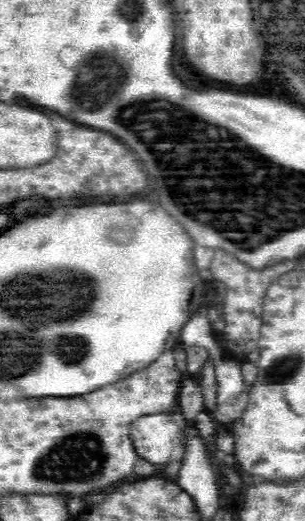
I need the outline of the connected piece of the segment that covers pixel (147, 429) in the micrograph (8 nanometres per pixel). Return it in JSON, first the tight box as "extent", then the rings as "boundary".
{"extent":[130,411,182,468],"boundary":[[[173,411],[167,413],[150,414],[138,418],[130,426],[131,442],[136,447],[136,452],[141,459],[153,462],[154,465],[162,468],[171,460],[171,453],[177,446],[182,444],[181,423]]]}

